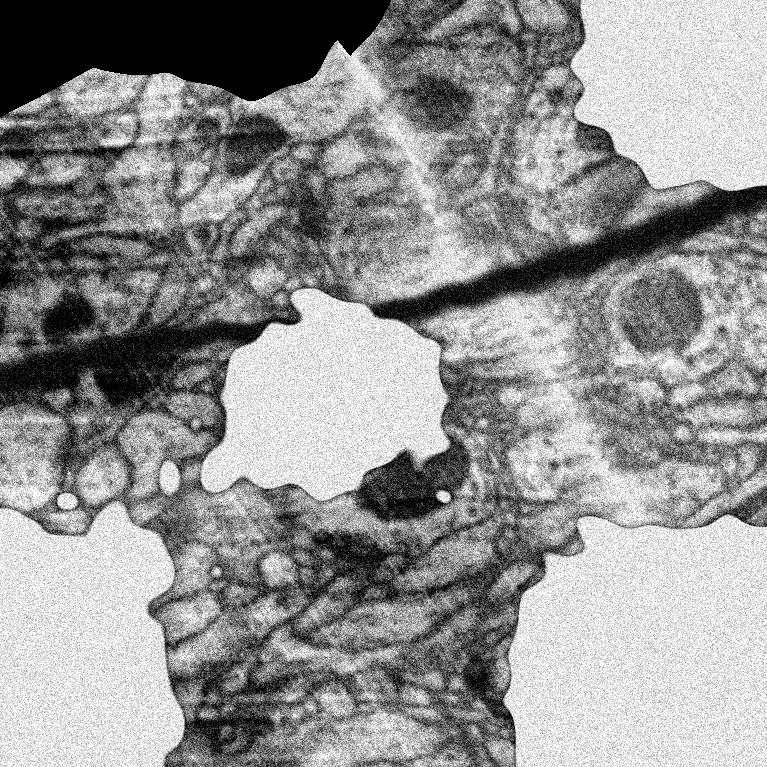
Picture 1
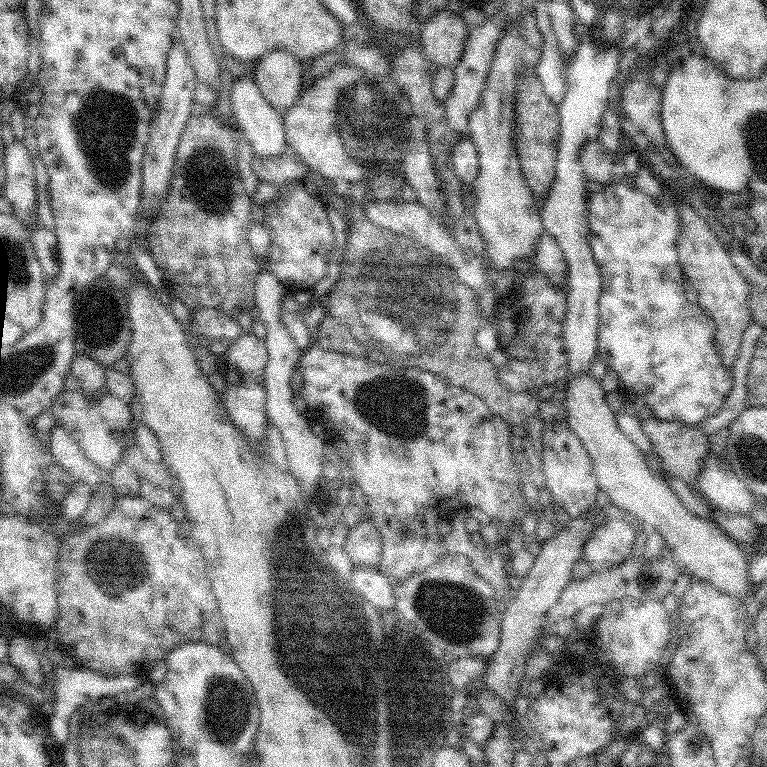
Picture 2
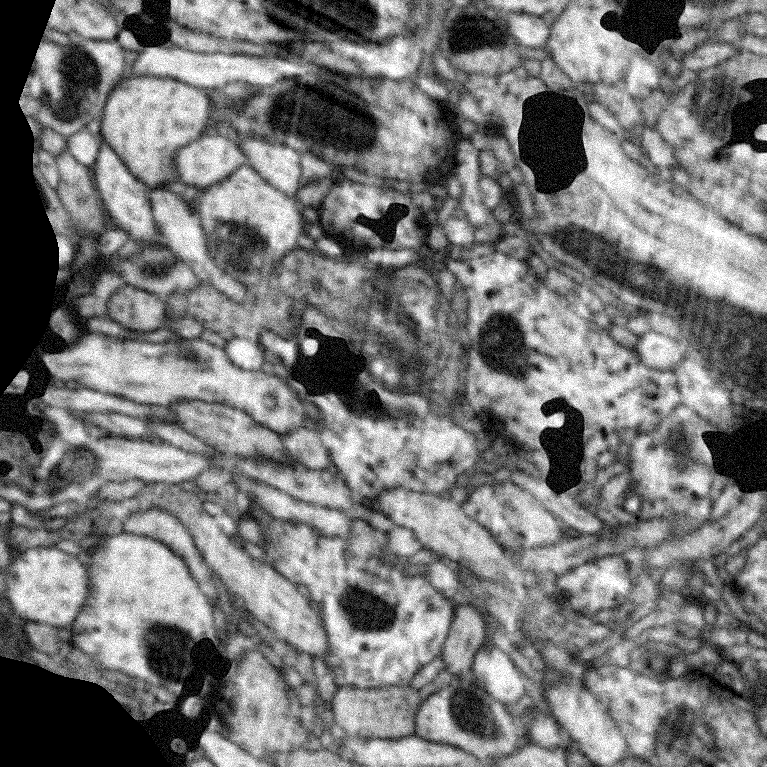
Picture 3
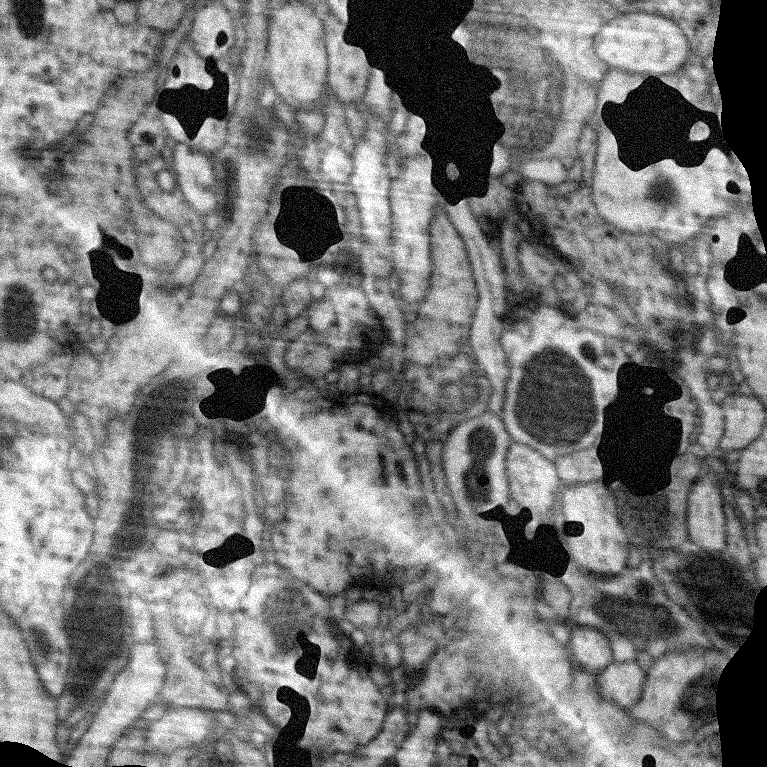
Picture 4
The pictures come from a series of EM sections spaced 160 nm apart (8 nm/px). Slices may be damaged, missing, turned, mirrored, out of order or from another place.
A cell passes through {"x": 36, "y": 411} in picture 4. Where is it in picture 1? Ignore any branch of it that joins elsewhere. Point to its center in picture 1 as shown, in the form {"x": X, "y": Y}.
{"x": 346, "y": 158}

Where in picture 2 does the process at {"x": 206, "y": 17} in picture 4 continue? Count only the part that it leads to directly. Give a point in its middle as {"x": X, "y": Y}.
{"x": 278, "y": 74}

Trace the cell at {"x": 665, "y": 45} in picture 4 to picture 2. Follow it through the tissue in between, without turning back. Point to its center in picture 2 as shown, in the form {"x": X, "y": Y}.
{"x": 734, "y": 29}

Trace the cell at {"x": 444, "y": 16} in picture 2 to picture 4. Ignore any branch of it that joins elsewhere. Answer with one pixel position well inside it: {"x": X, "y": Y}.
{"x": 349, "y": 69}

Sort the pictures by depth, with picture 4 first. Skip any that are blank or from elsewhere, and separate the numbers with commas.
4, 1, 3, 2

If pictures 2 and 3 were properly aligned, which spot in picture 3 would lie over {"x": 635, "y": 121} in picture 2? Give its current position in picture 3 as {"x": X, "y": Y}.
{"x": 170, "y": 510}

